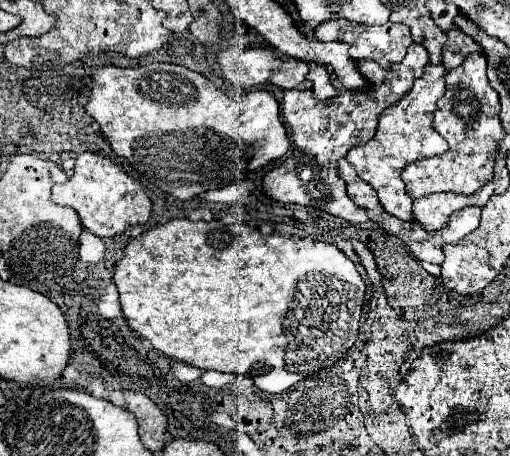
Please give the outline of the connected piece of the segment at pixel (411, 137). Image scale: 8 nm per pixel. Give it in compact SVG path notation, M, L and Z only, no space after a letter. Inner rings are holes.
M428 63L424 67L424 75L414 81L412 91L398 101L396 105L388 107L382 117L376 135L358 147L352 147L346 159L354 165L356 173L374 187L378 193L378 199L390 215L402 219L402 221L414 221L412 215L412 197L408 197L404 189L404 181L400 179L400 171L418 159L442 155L448 149L448 143L442 135L438 135L432 127L432 113L436 109L436 101L444 95L444 65L432 65Z

